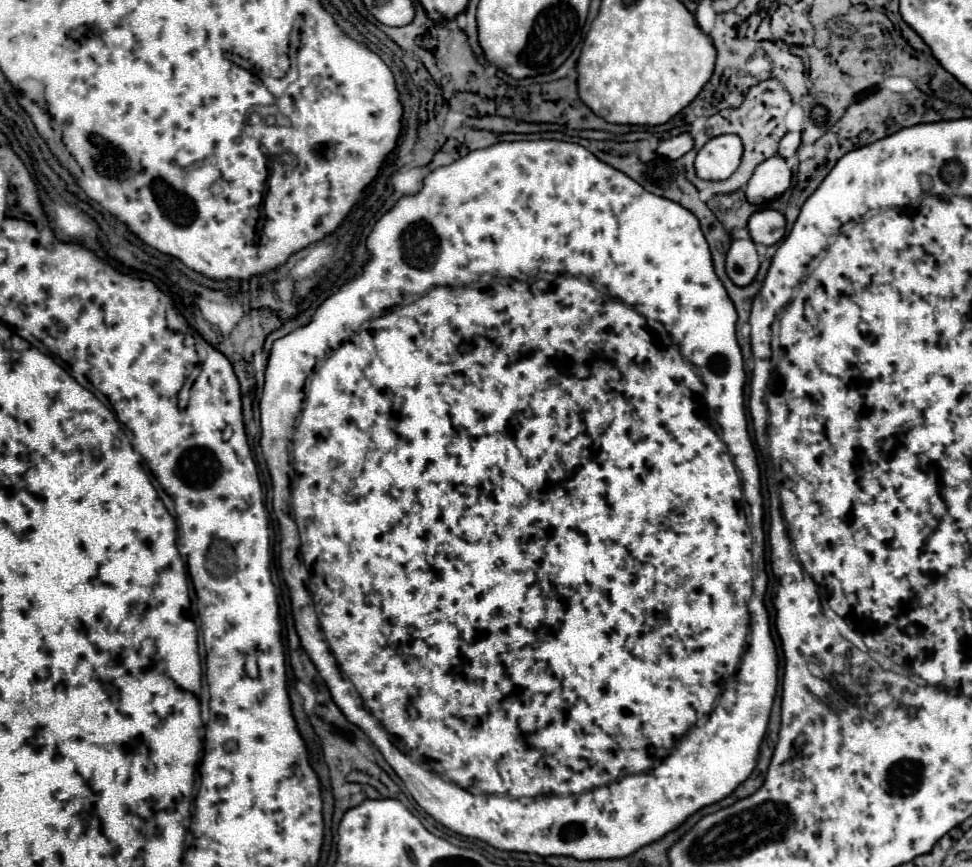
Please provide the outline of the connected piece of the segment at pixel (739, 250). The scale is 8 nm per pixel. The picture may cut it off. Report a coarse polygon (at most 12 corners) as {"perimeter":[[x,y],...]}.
{"perimeter":[[734,240],[726,272],[738,286],[754,280],[760,260],[752,240]]}

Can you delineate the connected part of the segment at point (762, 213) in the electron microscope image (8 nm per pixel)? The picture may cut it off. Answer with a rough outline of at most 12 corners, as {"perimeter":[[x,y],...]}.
{"perimeter":[[764,208],[750,216],[748,230],[756,244],[782,240],[786,218]]}

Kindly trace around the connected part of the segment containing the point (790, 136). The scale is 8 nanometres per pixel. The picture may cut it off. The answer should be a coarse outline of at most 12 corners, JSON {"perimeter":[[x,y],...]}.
{"perimeter":[[788,132],[780,140],[778,154],[792,158],[802,142],[800,132]]}

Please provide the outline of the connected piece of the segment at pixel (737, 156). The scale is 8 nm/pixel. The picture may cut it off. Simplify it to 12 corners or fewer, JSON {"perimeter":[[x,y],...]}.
{"perimeter":[[736,134],[708,140],[696,156],[702,180],[730,178],[742,160]]}

